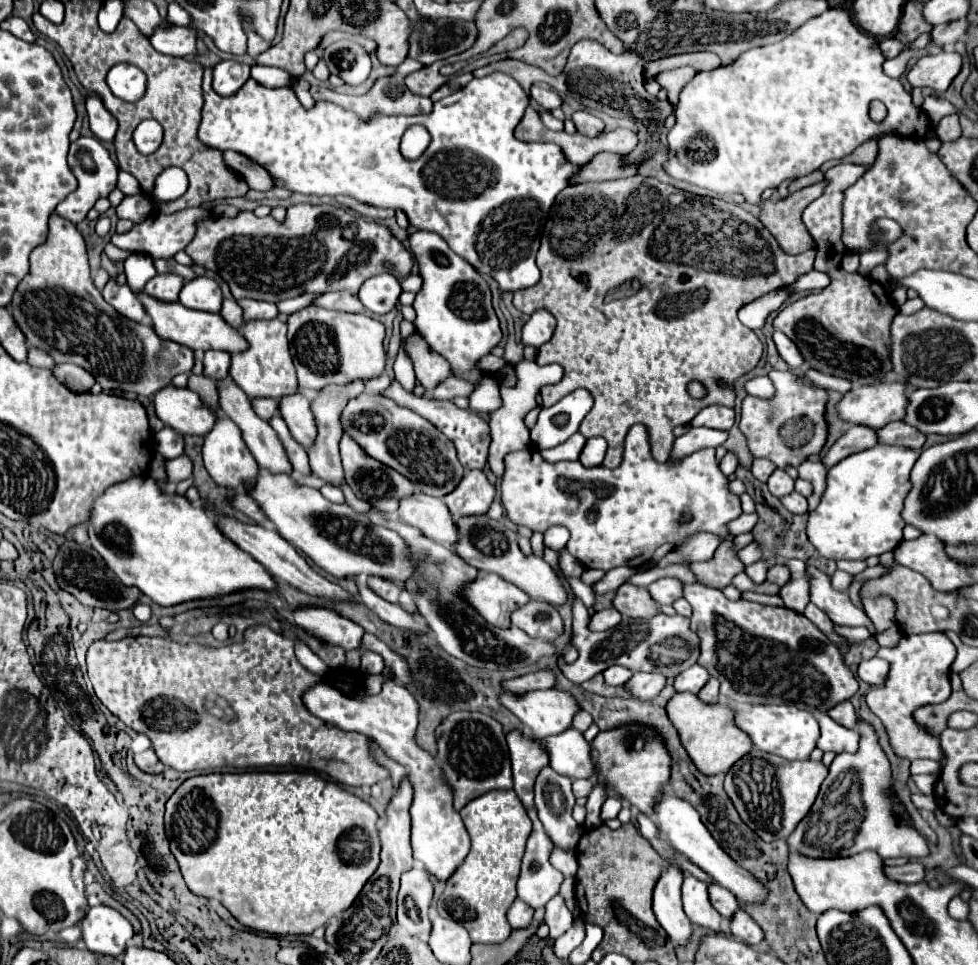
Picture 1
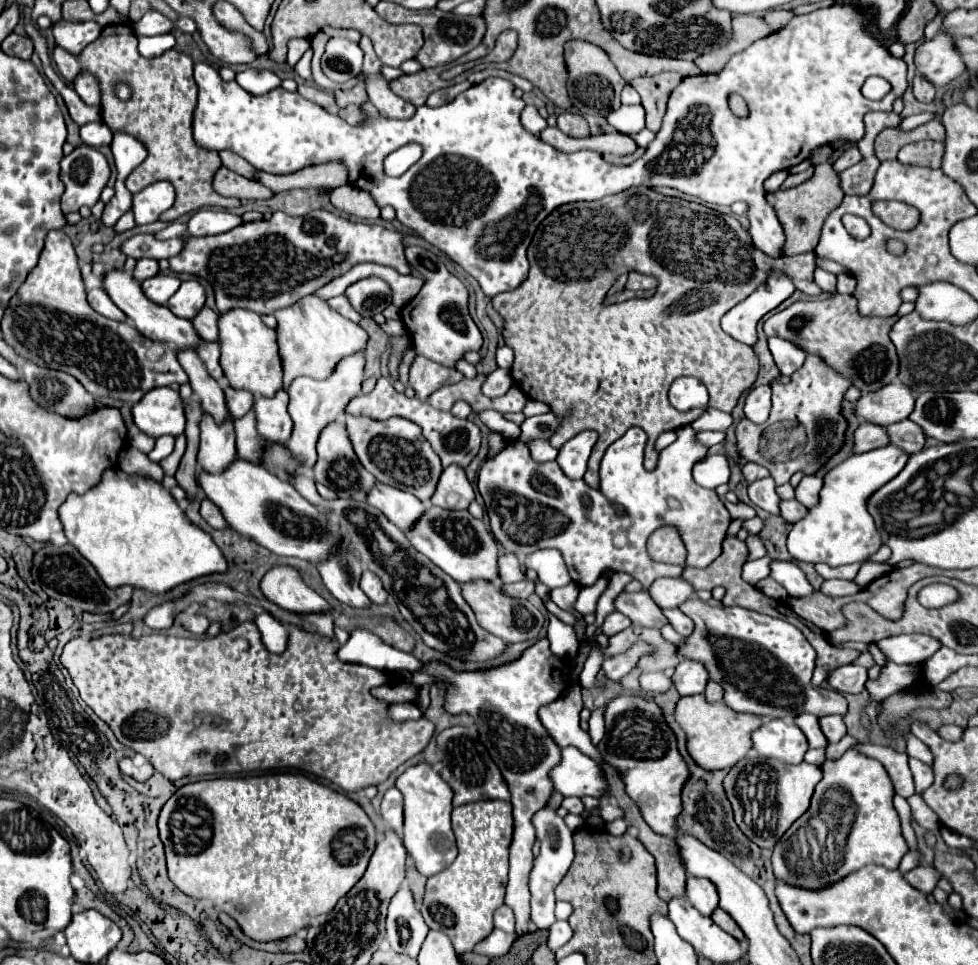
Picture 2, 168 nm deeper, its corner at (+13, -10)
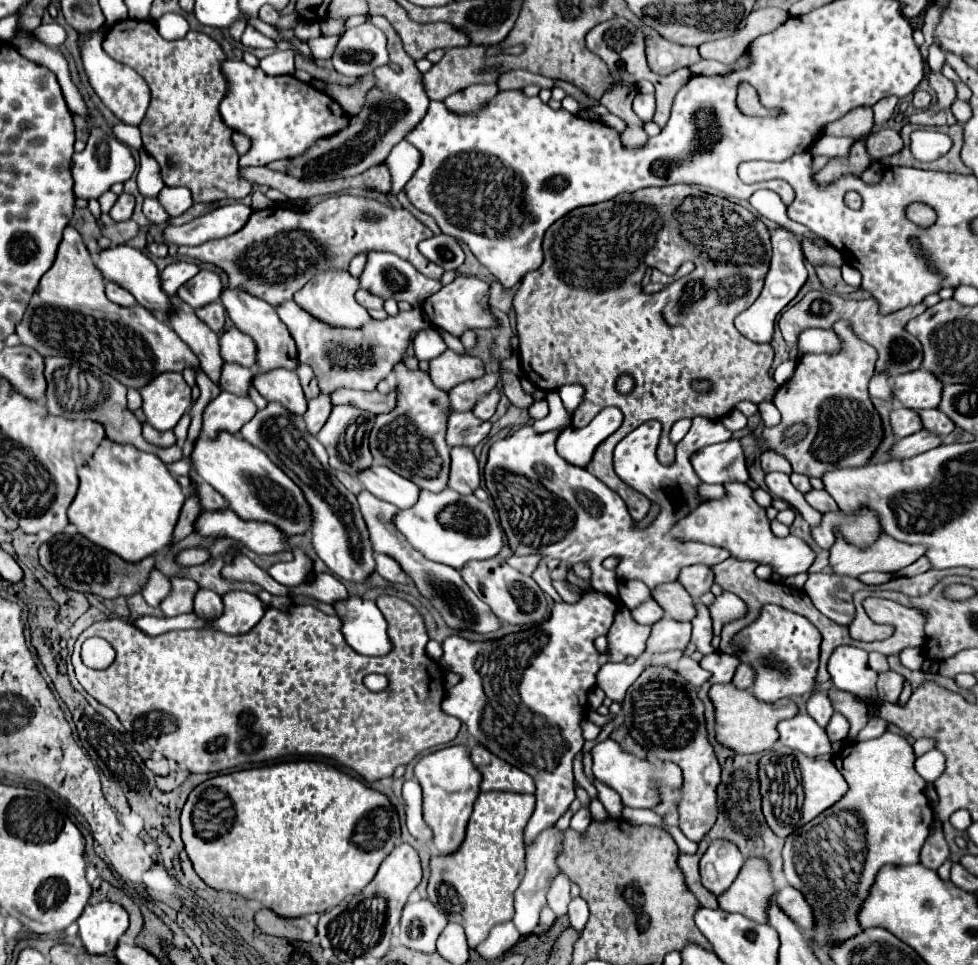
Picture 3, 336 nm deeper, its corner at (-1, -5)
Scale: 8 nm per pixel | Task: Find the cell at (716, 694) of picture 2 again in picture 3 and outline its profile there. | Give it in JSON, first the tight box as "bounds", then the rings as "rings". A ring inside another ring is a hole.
{"bounds":[732,664,754,688],"rings":[[[740,664],[732,682],[734,682],[738,688],[750,688],[750,686],[754,684],[754,668],[750,668],[750,666],[746,666],[746,664]]]}

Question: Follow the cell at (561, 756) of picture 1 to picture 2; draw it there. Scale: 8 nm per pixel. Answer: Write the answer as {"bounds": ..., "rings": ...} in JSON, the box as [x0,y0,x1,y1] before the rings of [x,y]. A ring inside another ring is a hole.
{"bounds":[550,747,608,799],"rings":[[[572,747],[562,749],[562,759],[550,771],[550,781],[554,785],[552,791],[564,797],[592,795],[600,799],[602,791],[608,787],[598,765],[588,755]]]}

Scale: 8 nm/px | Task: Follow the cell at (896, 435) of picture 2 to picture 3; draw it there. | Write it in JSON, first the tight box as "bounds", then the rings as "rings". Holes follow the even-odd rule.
{"bounds":[920,408,956,436],"rings":[[[938,408],[922,410],[920,418],[924,422],[924,428],[930,430],[930,432],[936,432],[938,436],[946,436],[946,434],[950,434],[956,428],[956,424],[944,412],[940,412]]]}

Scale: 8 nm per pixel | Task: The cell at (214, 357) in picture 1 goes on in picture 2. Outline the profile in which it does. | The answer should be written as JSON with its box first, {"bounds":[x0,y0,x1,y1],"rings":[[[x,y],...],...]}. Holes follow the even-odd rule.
{"bounds":[198,343,226,385],"rings":[[[202,343],[202,345],[198,347],[198,355],[200,355],[200,359],[204,361],[204,365],[206,365],[210,377],[216,379],[220,385],[224,385],[226,379],[224,379],[224,375],[222,375],[222,367],[220,367],[220,363],[218,363],[218,359],[220,359],[220,345],[218,345],[218,343]]]}

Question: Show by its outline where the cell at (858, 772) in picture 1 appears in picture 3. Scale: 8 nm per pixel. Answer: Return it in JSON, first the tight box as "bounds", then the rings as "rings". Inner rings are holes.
{"bounds":[784,732,930,946],"rings":[[[884,732],[878,738],[846,744],[834,754],[834,764],[846,778],[850,790],[832,808],[816,816],[786,838],[784,846],[784,878],[790,886],[800,890],[814,912],[814,944],[832,946],[862,932],[858,912],[884,864],[918,864],[920,850],[930,834],[930,804],[924,794],[926,782],[914,770],[914,750],[904,736]]]}

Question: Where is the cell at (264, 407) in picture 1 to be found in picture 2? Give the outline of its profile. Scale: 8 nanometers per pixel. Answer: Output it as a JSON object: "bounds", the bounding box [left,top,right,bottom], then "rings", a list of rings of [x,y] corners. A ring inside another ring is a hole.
{"bounds":[224,387,254,419],"rings":[[[226,387],[224,393],[226,393],[228,411],[230,411],[230,415],[232,415],[234,419],[244,417],[244,415],[254,407],[254,397],[252,397],[252,393],[248,393],[248,391],[236,391],[236,389]]]}

